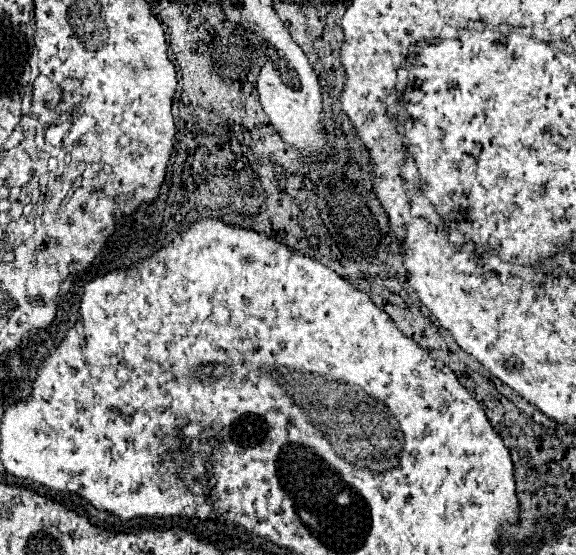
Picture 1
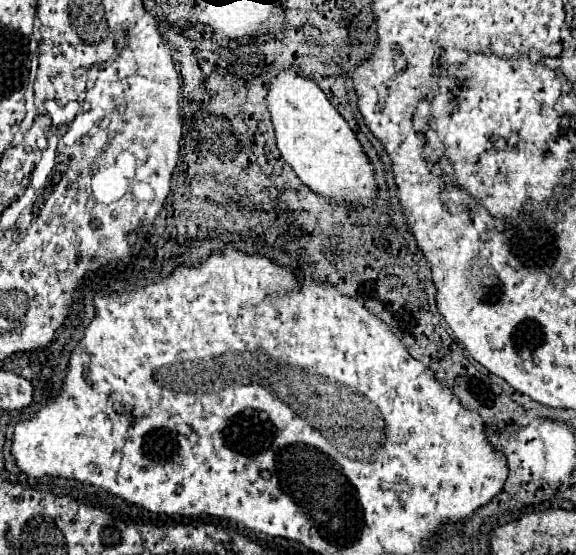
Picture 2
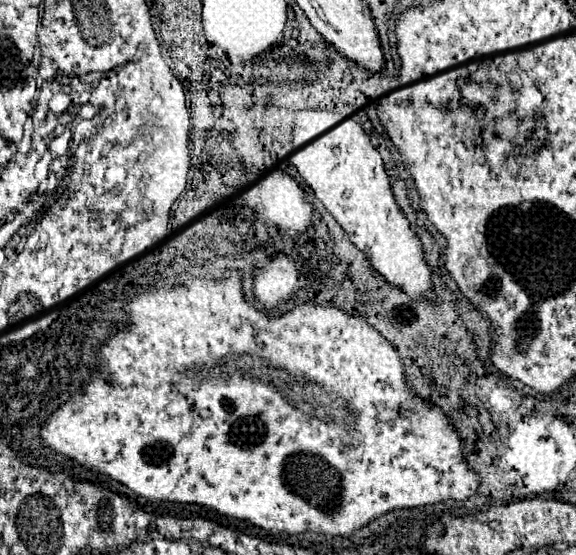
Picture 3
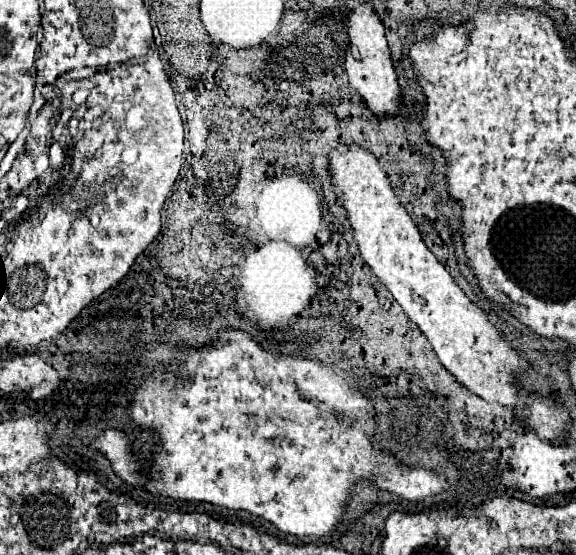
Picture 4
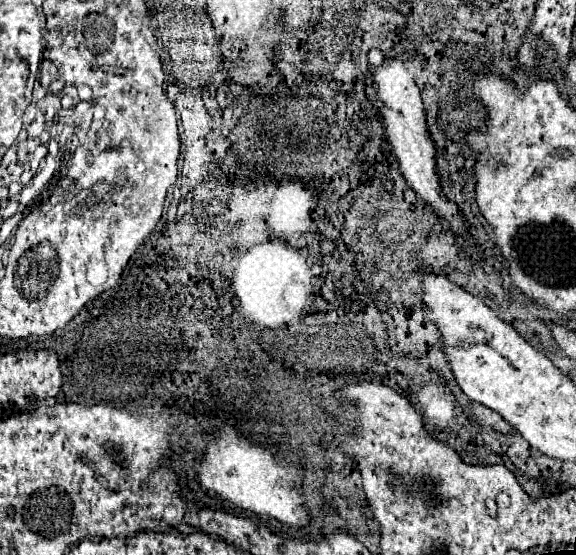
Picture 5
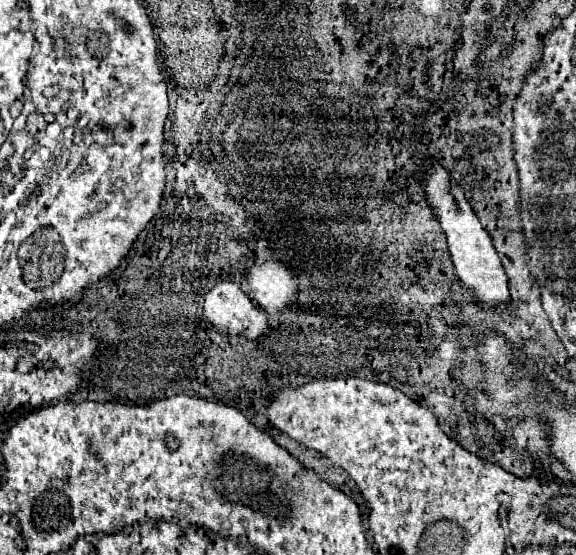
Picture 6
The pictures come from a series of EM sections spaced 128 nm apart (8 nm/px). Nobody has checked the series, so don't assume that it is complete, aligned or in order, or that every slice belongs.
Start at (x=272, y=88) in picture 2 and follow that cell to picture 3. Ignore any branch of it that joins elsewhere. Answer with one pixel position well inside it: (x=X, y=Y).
(x=335, y=157)

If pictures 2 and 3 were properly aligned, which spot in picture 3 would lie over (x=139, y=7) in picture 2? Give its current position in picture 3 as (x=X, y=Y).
(x=141, y=12)

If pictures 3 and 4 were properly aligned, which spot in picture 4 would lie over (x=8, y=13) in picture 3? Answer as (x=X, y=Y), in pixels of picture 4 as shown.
(x=7, y=11)

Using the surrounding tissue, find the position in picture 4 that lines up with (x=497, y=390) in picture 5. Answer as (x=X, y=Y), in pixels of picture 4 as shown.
(x=497, y=390)

